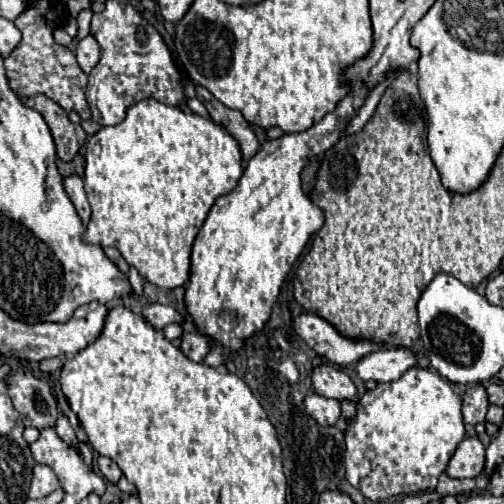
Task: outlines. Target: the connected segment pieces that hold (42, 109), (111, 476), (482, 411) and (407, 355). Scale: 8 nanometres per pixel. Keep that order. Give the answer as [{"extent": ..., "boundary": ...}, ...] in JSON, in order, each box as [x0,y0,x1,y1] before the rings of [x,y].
[{"extent":[26,94,86,162],"boundary":[[[42,94],[32,96],[26,100],[26,106],[38,110],[44,116],[44,120],[50,126],[50,132],[54,136],[58,158],[62,162],[70,162],[78,154],[82,144],[86,142],[86,132],[82,130],[82,126],[72,124],[68,120],[68,114],[56,102],[52,102],[48,96],[42,96]]]},{"extent":[98,456,122,484],"boundary":[[[100,456],[98,458],[98,468],[100,468],[100,472],[104,474],[106,480],[110,480],[112,484],[118,484],[118,480],[122,476],[122,470],[118,468],[118,464],[114,460],[110,460],[106,456]]]},{"extent":[462,384,488,424],"boundary":[[[482,384],[470,386],[466,390],[466,394],[462,396],[462,416],[466,424],[478,424],[484,422],[488,410],[488,396],[486,396],[486,388]]]},{"extent":[354,348,416,382],"boundary":[[[382,348],[376,350],[354,364],[358,378],[364,382],[394,382],[398,380],[408,368],[416,364],[416,358],[406,348]]]}]

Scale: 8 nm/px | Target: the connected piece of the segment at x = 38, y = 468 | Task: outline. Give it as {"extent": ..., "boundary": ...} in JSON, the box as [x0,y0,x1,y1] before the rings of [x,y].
{"extent":[28,464,58,498],"boundary":[[[36,464],[34,466],[34,478],[28,490],[28,498],[44,498],[50,492],[54,492],[58,488],[58,478],[56,474],[44,466],[44,464]]]}

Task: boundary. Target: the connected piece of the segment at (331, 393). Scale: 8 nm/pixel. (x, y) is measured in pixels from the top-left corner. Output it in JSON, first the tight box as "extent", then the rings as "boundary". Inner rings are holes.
{"extent":[312,364,360,404],"boundary":[[[328,364],[314,368],[312,386],[314,386],[314,392],[324,398],[334,398],[340,402],[350,400],[352,404],[358,404],[358,400],[360,400],[360,394],[356,390],[352,378],[346,372],[340,372]]]}

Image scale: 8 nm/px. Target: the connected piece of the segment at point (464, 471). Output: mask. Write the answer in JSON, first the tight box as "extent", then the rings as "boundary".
{"extent":[446,436,486,480],"boundary":[[[478,436],[464,438],[456,448],[456,454],[448,462],[446,474],[458,480],[476,478],[484,470],[484,462],[486,462],[486,446],[480,442],[480,438]]]}

